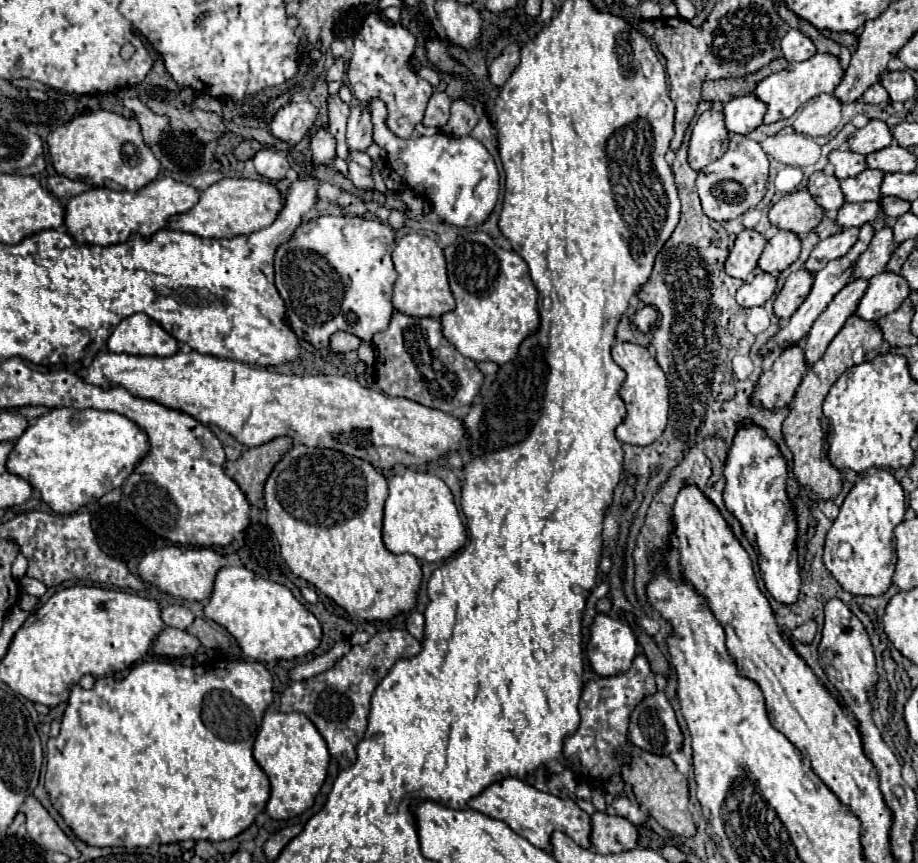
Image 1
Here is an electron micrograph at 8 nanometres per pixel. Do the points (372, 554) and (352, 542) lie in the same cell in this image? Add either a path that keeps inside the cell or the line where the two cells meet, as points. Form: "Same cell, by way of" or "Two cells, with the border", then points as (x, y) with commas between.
Same cell, by way of (364, 544)

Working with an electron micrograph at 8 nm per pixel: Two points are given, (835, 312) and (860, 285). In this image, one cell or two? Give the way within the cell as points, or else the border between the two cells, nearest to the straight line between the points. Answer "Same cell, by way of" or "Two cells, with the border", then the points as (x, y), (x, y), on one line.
Same cell, by way of (840, 310)

